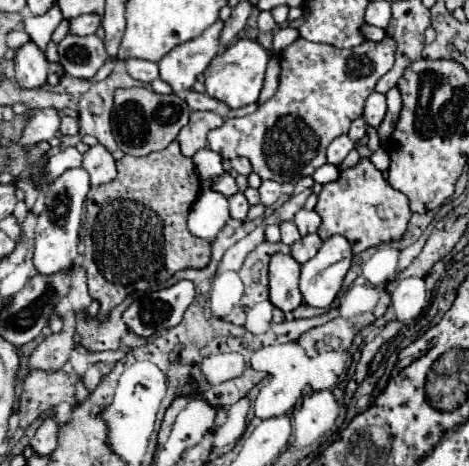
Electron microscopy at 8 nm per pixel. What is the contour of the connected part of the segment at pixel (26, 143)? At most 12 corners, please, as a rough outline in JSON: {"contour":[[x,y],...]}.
{"contour":[[55,107],[35,111],[23,129],[23,147],[53,139],[61,115]]}

